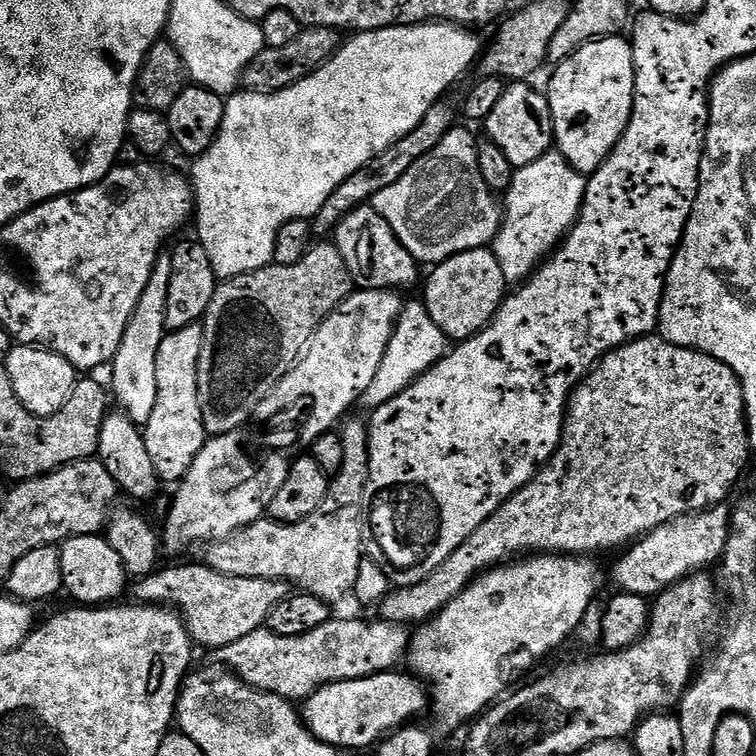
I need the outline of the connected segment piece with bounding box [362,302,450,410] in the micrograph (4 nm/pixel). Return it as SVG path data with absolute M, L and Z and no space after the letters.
M405 303L404 309L396 319L396 325L392 331L390 342L386 346L386 354L382 358L382 366L378 366L378 374L374 374L374 382L366 386L362 397L363 407L374 410L386 402L390 402L402 390L412 385L424 372L429 372L436 363L450 351L448 335L430 318L423 303Z

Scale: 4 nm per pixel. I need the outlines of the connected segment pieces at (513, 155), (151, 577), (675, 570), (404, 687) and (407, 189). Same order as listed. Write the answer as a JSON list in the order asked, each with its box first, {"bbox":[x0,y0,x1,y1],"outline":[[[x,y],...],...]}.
[{"bbox":[482,82,554,169],"outline":[[[528,82],[509,83],[498,106],[494,106],[494,110],[490,110],[488,117],[482,121],[482,128],[488,131],[485,132],[487,139],[494,141],[498,150],[510,158],[513,169],[538,162],[542,154],[553,151],[554,148],[554,126],[547,95],[530,85]]]},{"bbox":[130,563,289,650],"outline":[[[207,563],[180,564],[177,568],[164,568],[149,573],[148,576],[141,576],[131,585],[130,592],[133,592],[135,599],[142,604],[154,604],[167,606],[180,613],[184,625],[188,627],[188,635],[191,636],[193,645],[209,650],[225,648],[230,642],[238,642],[238,638],[246,638],[246,634],[254,634],[259,628],[265,627],[268,623],[270,610],[278,606],[284,597],[289,595],[289,585],[279,580],[267,580],[266,578],[234,578],[221,572],[216,572],[208,567]]]},{"bbox":[612,506,730,598],"outline":[[[724,506],[707,508],[704,512],[690,516],[679,516],[676,520],[658,526],[620,554],[625,556],[617,558],[612,568],[615,591],[655,598],[672,584],[707,569],[704,568],[707,564],[715,565],[726,548],[729,527],[730,512]]]},{"bbox":[302,670,430,750],"outline":[[[400,670],[379,672],[366,678],[354,678],[346,682],[334,682],[314,690],[302,702],[302,719],[308,733],[318,742],[329,744],[331,748],[343,750],[343,748],[368,748],[379,745],[385,736],[392,735],[400,728],[411,725],[415,716],[420,716],[430,708],[430,692],[427,687],[415,675],[403,676]]]},{"bbox":[370,126,502,266],"outline":[[[463,126],[451,128],[426,158],[418,158],[394,186],[370,201],[421,265],[435,266],[454,254],[489,247],[498,234],[502,204],[478,170],[477,143]]]}]

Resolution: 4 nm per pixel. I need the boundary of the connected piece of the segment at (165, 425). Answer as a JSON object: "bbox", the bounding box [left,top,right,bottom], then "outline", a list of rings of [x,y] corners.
{"bbox":[142,323,206,485],"outline":[[[198,323],[168,332],[162,338],[162,346],[158,346],[158,399],[154,402],[154,414],[150,414],[150,422],[143,425],[142,431],[154,470],[165,485],[179,485],[190,466],[194,466],[194,458],[198,458],[206,439],[198,402],[198,358],[203,341],[204,326]]]}

